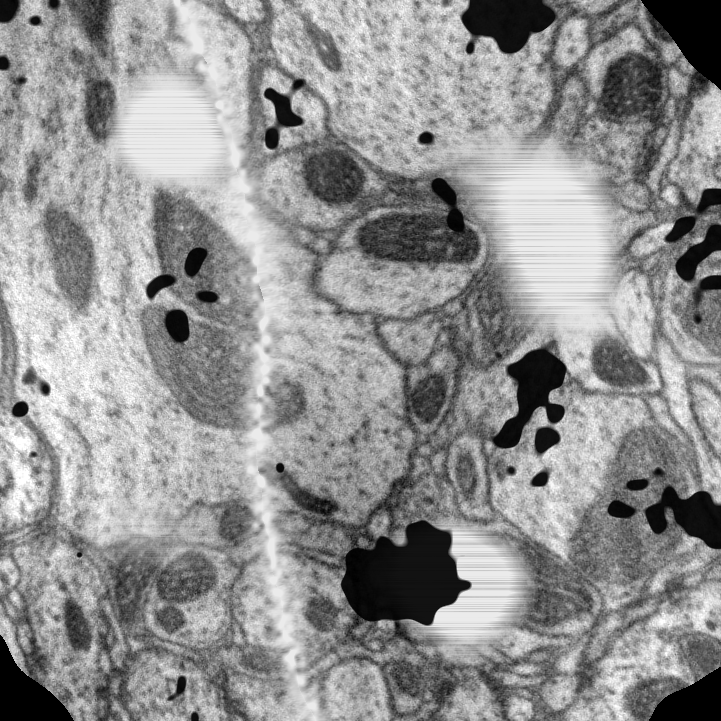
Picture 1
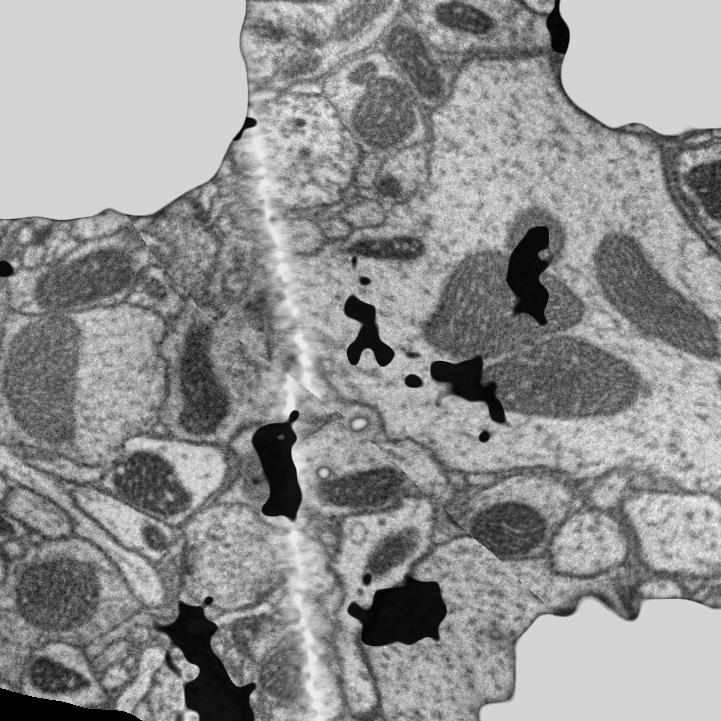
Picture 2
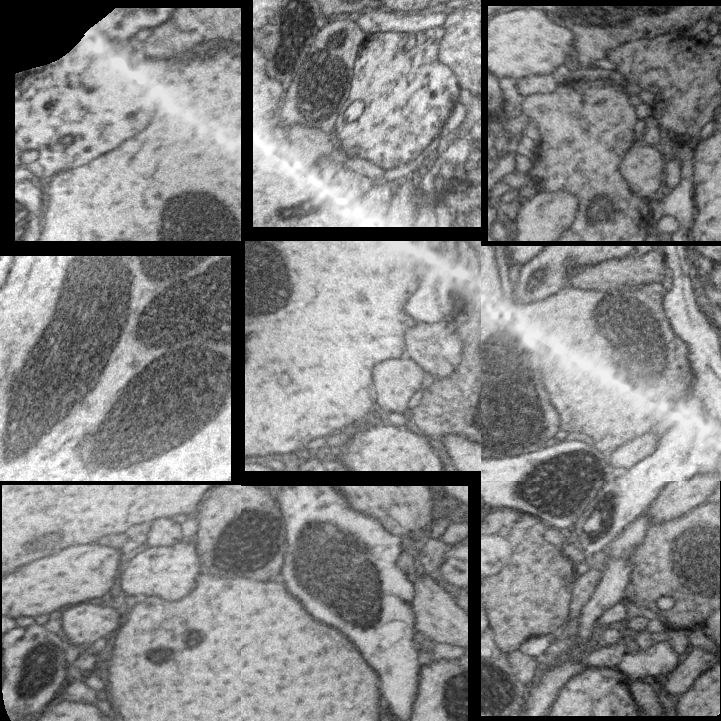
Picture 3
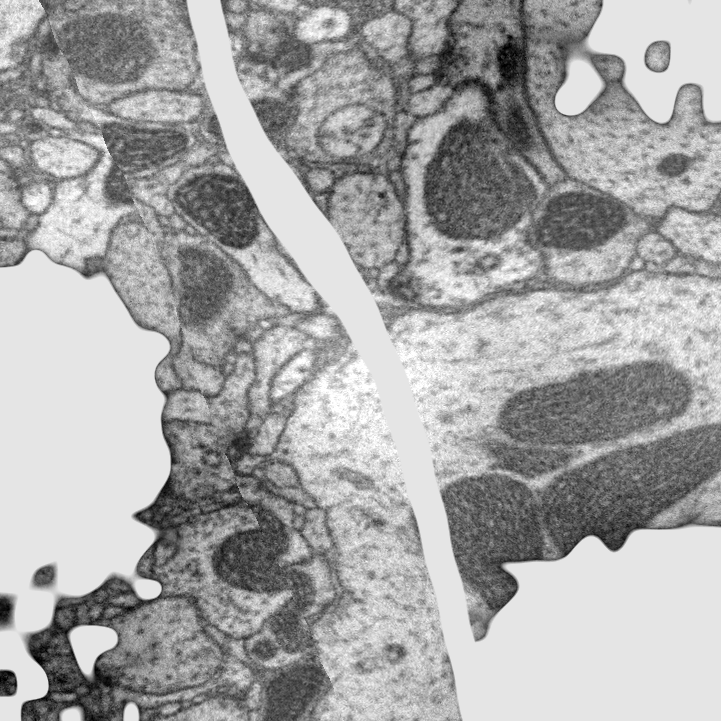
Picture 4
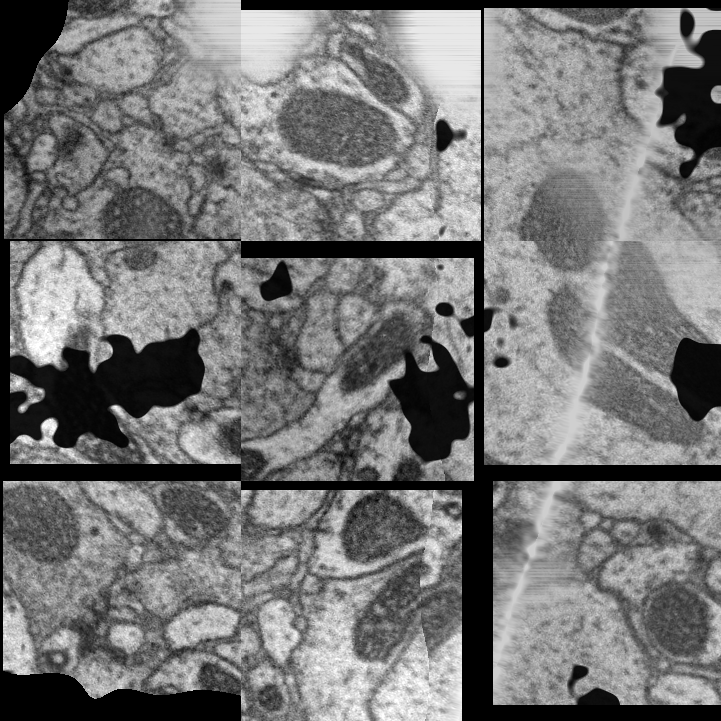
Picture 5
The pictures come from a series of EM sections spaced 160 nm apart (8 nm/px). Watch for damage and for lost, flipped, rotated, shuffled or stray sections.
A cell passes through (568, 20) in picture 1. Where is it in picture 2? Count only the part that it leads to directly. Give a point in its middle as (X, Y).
(380, 547)

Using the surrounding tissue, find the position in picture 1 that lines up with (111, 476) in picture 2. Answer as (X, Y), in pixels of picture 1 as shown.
(620, 379)

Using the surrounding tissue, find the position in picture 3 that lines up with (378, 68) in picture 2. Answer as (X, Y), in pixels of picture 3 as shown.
(319, 35)

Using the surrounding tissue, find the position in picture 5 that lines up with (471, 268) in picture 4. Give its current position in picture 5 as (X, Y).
(414, 468)

